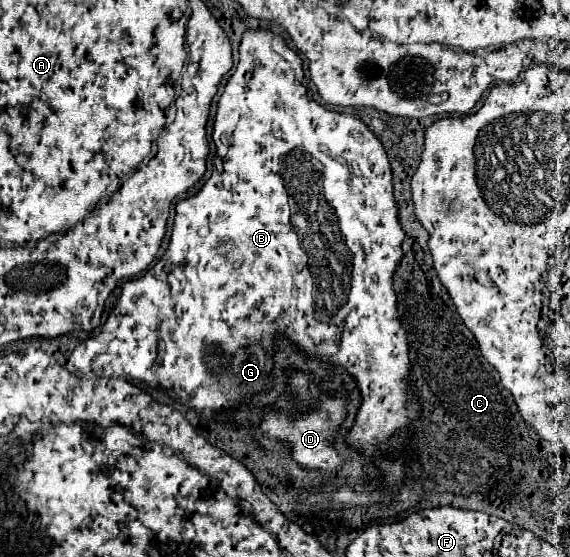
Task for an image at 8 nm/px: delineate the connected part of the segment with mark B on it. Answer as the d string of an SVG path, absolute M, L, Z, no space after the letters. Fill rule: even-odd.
M267 30L243 34L238 66L218 102L212 139L217 155L223 159L223 172L213 172L195 196L177 202L173 240L163 258L141 278L121 286L115 312L107 316L97 336L73 350L73 366L83 374L107 368L167 392L183 390L191 398L185 404L197 408L205 420L211 420L223 410L237 406L229 404L229 396L221 394L219 384L207 374L205 348L213 342L221 344L229 358L239 348L253 344L263 344L267 352L273 352L273 336L283 332L305 354L331 360L355 376L363 402L347 442L373 456L387 440L387 426L401 428L419 416L413 394L405 390L409 348L403 326L397 320L393 292L393 270L403 256L401 242L405 234L397 220L391 168L381 142L359 118L317 104L305 86L301 58L281 36L273 36ZM225 132L231 134L229 146L220 143ZM287 186L297 186L297 232L291 222L293 210Z

